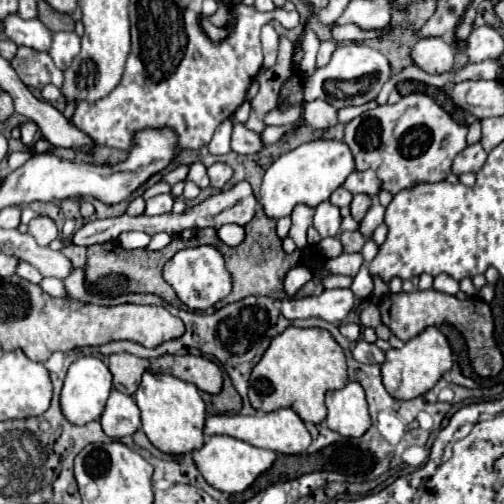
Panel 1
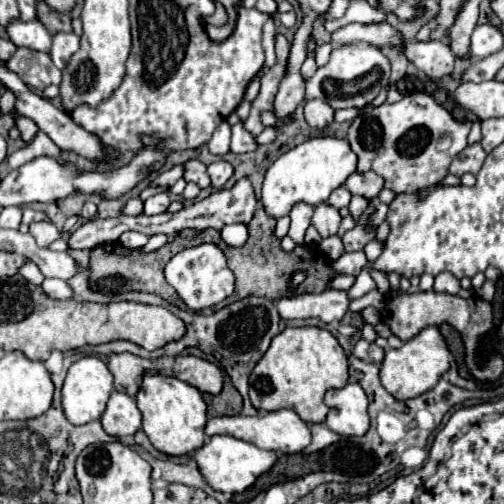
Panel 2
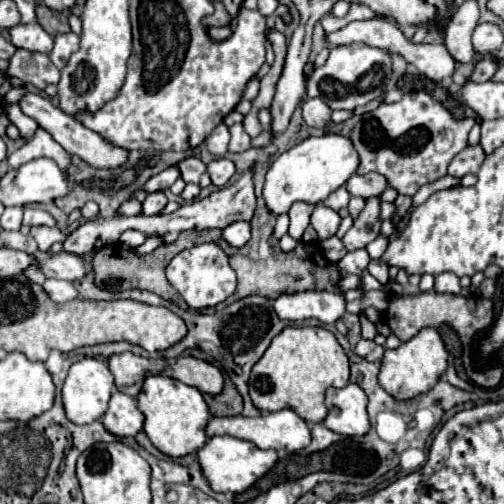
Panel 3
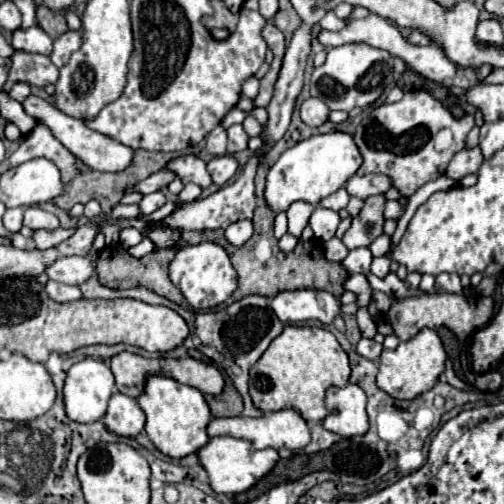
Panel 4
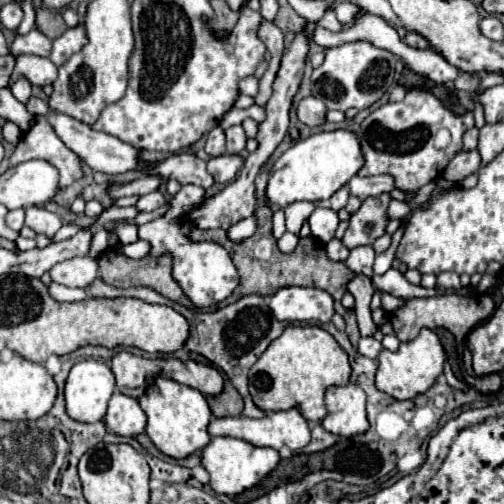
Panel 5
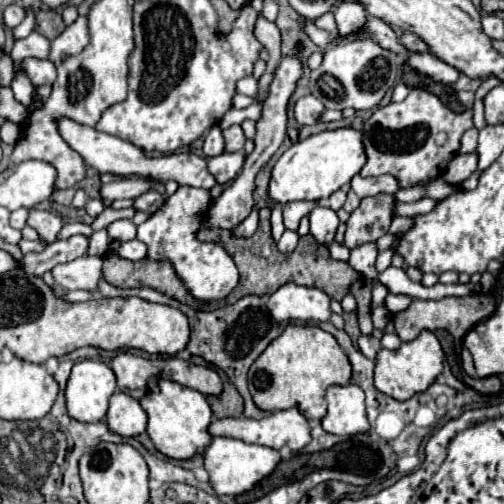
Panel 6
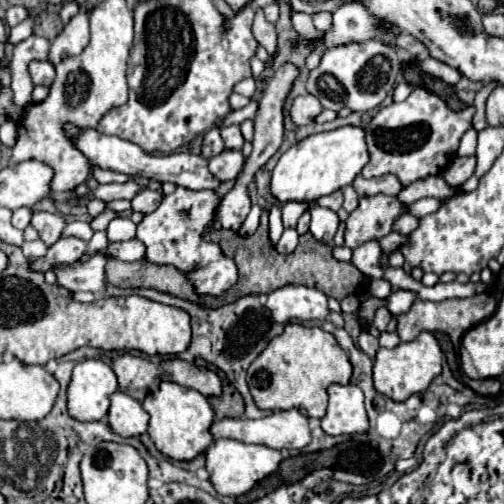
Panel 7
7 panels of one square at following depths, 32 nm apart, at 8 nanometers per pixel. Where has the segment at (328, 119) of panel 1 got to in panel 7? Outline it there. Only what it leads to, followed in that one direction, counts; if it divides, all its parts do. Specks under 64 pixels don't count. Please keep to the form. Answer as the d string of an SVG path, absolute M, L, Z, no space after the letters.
M306 94L306 96L298 96L294 98L292 106L290 106L290 118L296 126L304 126L304 124L312 124L314 116L322 112L322 104L316 100L316 96Z

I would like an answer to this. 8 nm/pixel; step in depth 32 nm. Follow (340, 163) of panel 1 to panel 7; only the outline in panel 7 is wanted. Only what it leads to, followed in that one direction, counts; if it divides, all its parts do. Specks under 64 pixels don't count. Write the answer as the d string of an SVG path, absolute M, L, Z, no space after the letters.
M342 126L330 132L312 134L306 140L300 140L292 148L288 148L272 174L272 194L280 202L290 200L318 200L320 196L332 194L348 184L362 172L366 162L370 160L370 152L366 146L366 132L360 126Z

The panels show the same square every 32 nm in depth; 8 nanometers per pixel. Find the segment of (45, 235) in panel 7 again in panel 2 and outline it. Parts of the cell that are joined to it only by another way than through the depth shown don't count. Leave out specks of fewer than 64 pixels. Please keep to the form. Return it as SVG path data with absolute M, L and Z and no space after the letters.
M24 208L24 218L22 218L22 224L32 224L32 222L52 222L44 212L38 212L38 210L32 210L32 208Z

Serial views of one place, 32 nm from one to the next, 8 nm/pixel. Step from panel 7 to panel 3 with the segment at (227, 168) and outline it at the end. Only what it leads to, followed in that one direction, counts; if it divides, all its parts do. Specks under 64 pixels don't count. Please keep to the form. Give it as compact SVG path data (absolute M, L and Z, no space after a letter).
M228 158L212 160L208 164L208 174L212 178L212 184L214 186L224 186L234 176L234 168L236 168L236 164L232 160L228 160Z

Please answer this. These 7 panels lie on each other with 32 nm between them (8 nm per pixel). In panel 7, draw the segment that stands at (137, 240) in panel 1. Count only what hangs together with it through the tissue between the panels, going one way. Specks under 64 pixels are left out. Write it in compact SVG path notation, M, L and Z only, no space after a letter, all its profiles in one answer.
M124 216L114 218L108 226L108 240L118 242L118 240L132 240L136 234L136 224Z

